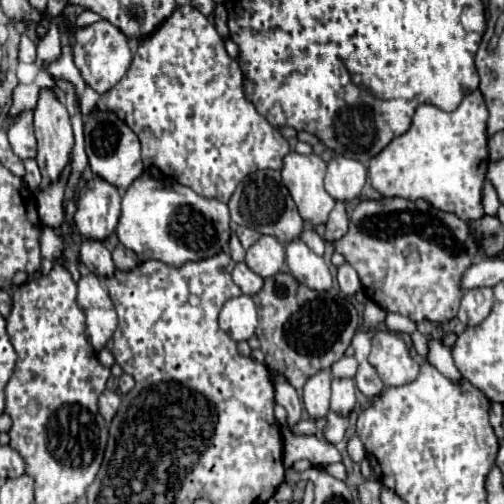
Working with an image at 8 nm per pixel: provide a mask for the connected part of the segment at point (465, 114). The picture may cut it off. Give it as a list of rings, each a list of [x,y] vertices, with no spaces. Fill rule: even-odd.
[[[480,89],[468,93],[452,113],[438,111],[434,105],[418,105],[410,129],[370,159],[368,177],[372,187],[384,197],[422,197],[464,221],[480,219],[484,215],[482,185],[488,169],[486,121],[488,109]]]

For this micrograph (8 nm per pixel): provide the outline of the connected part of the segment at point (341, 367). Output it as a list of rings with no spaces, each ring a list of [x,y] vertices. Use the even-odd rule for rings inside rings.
[[[344,357],[344,359],[336,361],[330,367],[330,371],[332,371],[334,379],[342,379],[342,377],[354,377],[356,375],[356,367],[358,367],[358,361],[354,357]]]

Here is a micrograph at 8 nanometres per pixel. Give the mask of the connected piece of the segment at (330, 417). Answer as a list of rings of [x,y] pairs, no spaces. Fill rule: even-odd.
[[[328,413],[326,415],[326,427],[324,427],[324,439],[328,441],[328,443],[332,443],[332,445],[336,445],[336,443],[340,443],[342,439],[344,439],[344,433],[346,433],[346,429],[348,429],[348,419],[346,417],[342,417],[342,415],[338,415],[338,413]]]

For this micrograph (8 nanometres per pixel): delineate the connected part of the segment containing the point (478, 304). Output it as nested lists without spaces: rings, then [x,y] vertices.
[[[490,287],[470,289],[462,297],[458,319],[464,325],[474,327],[474,325],[480,325],[488,317],[490,309],[492,309],[492,289]]]

